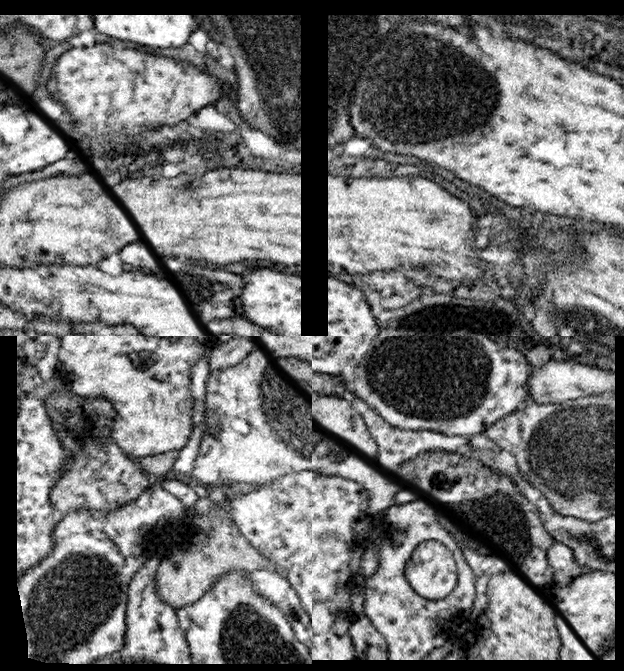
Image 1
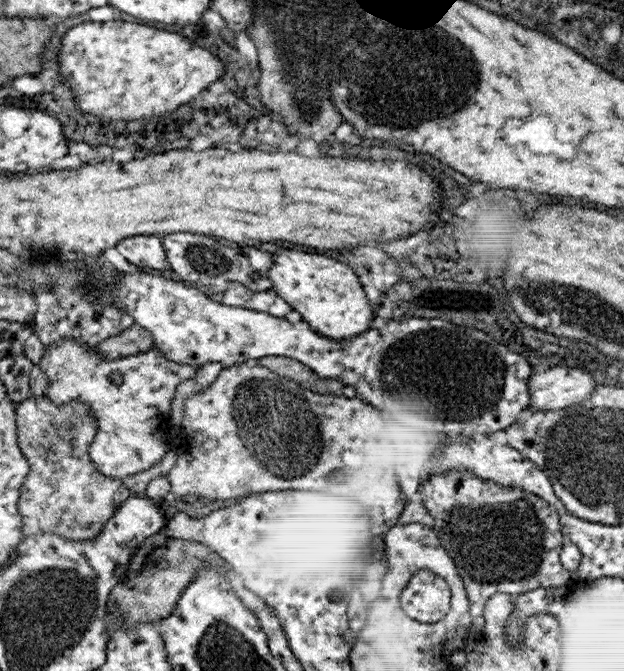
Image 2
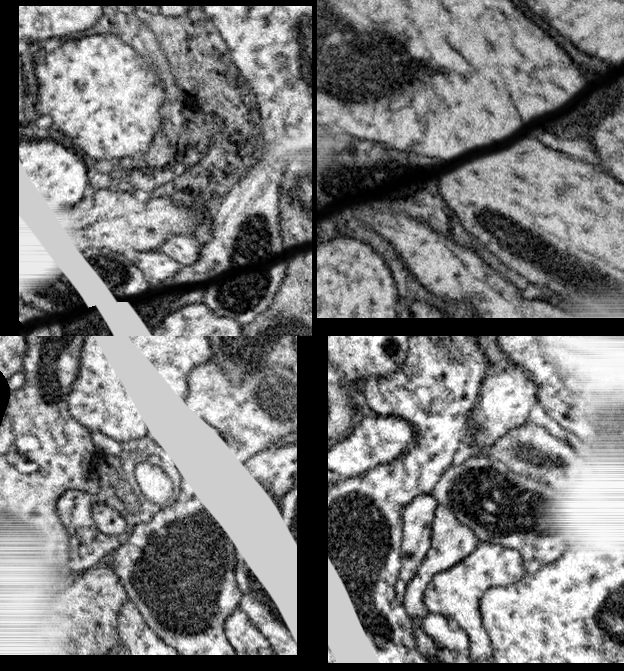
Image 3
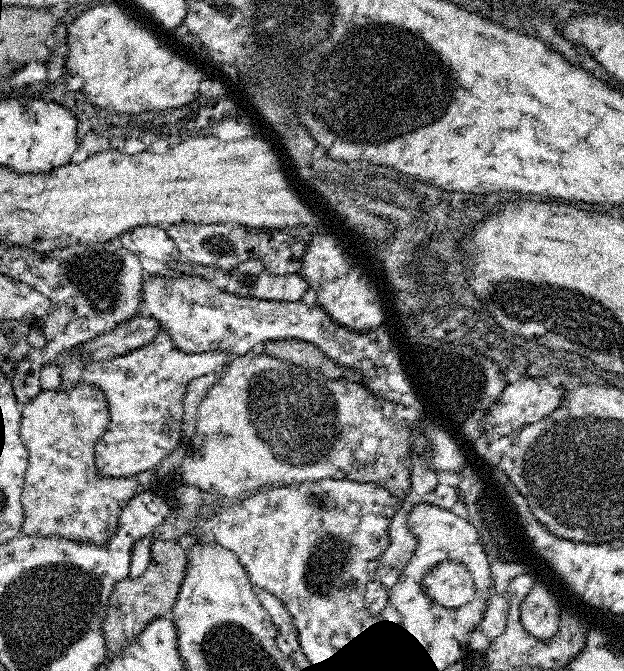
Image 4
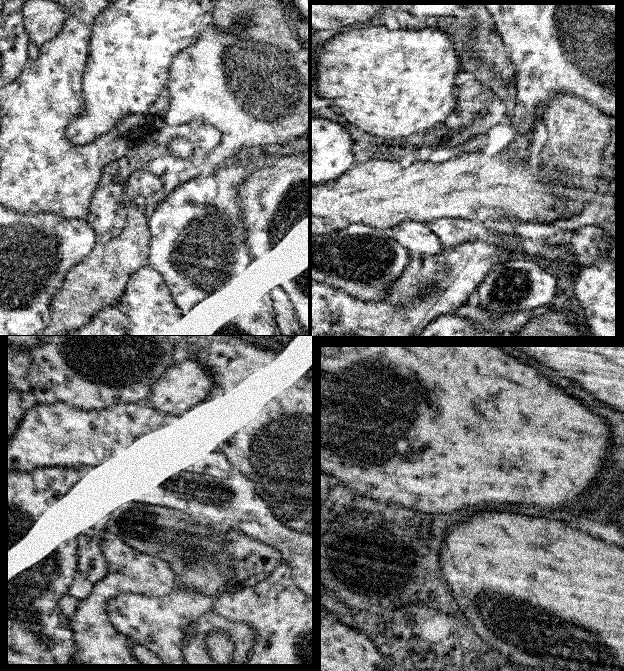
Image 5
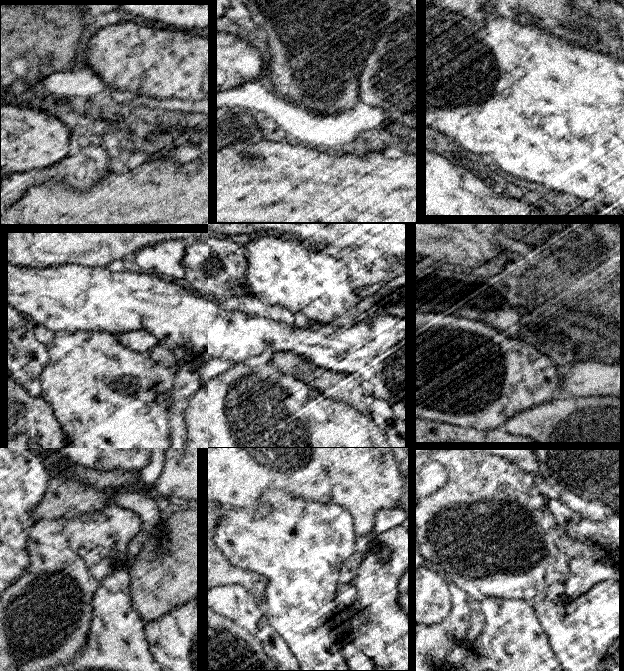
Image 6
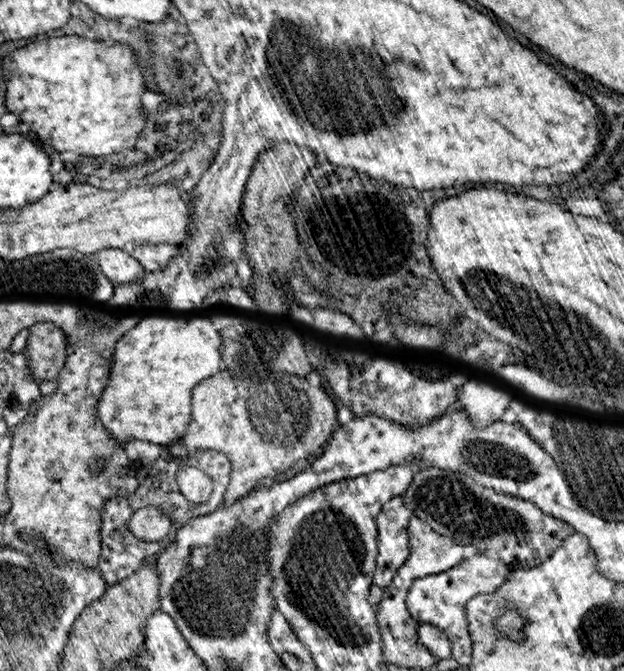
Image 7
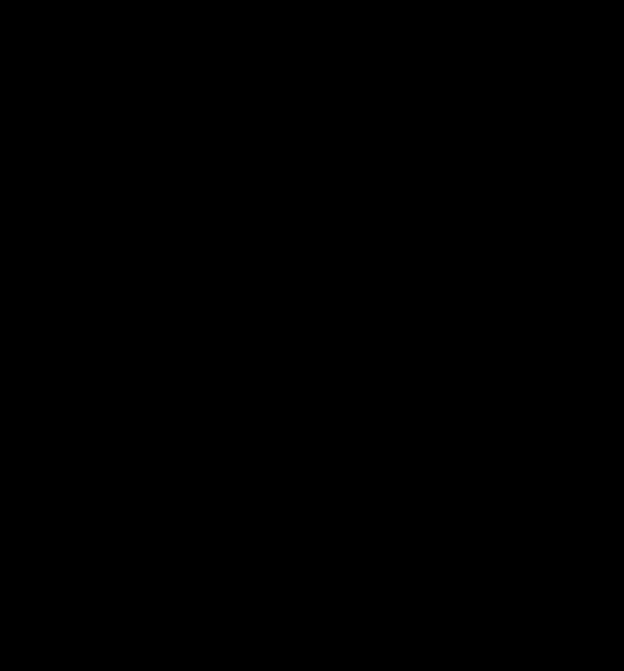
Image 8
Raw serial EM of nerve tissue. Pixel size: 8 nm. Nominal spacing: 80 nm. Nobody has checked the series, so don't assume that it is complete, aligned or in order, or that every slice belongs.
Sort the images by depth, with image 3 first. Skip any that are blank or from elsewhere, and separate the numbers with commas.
3, 7, 5, 4, 2, 1, 6

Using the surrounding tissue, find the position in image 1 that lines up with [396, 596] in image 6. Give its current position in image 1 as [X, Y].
[409, 572]

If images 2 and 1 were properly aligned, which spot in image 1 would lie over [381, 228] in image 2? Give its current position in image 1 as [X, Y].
[388, 250]

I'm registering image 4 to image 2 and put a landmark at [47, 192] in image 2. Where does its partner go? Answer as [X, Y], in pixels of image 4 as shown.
[56, 185]

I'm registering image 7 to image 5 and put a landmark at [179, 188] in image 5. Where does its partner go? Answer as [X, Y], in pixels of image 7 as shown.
[194, 526]

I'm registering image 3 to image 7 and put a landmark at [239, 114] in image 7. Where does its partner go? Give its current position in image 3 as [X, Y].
[274, 113]

